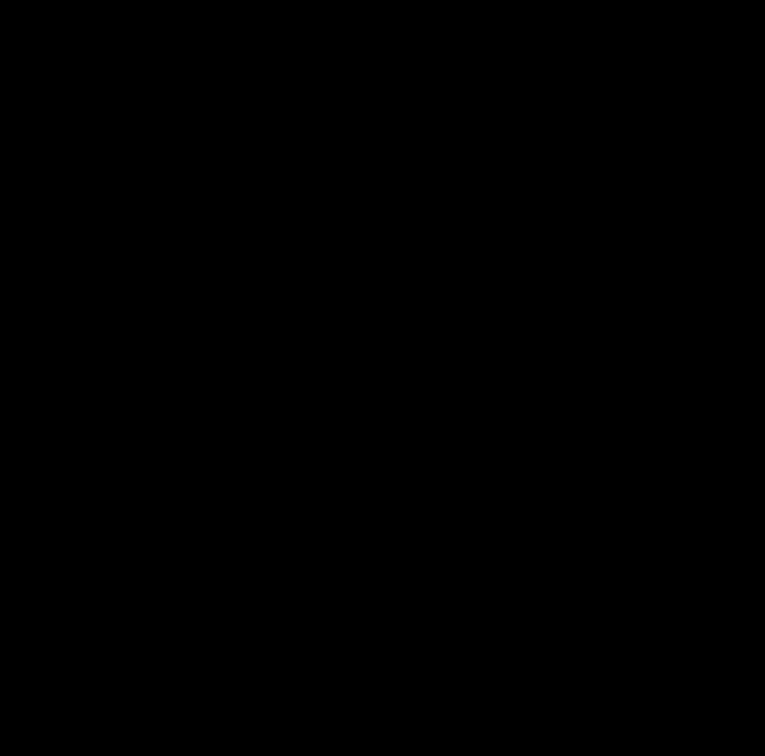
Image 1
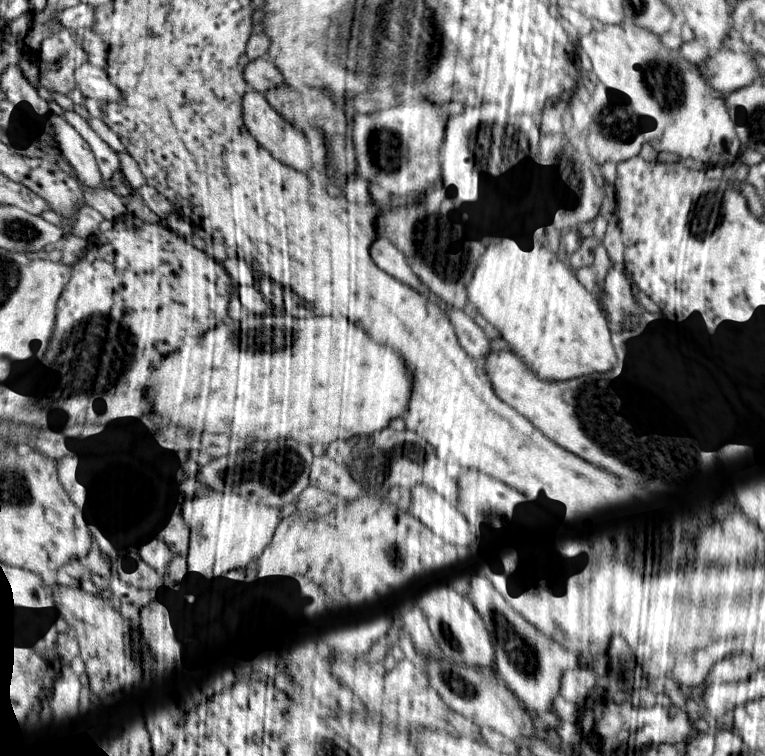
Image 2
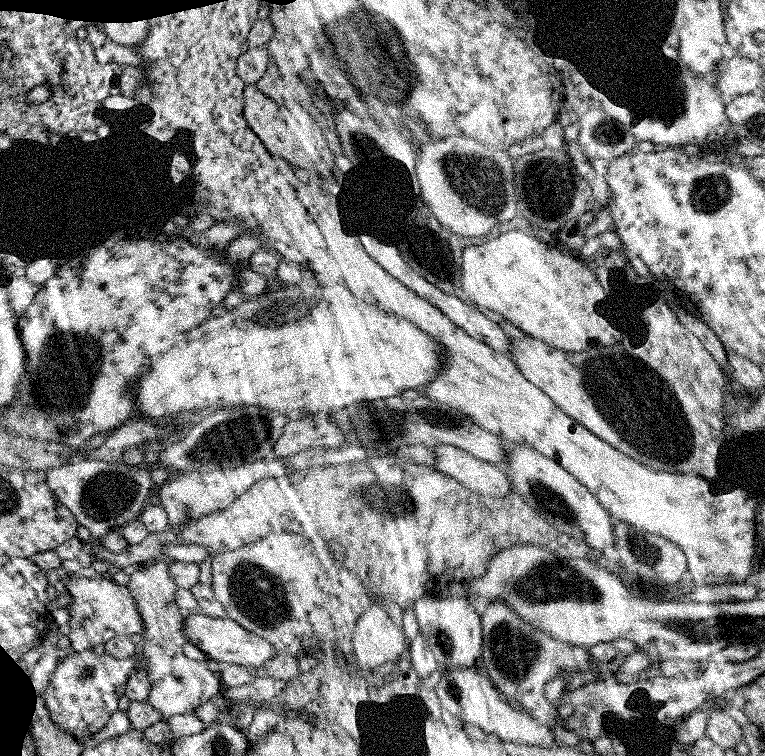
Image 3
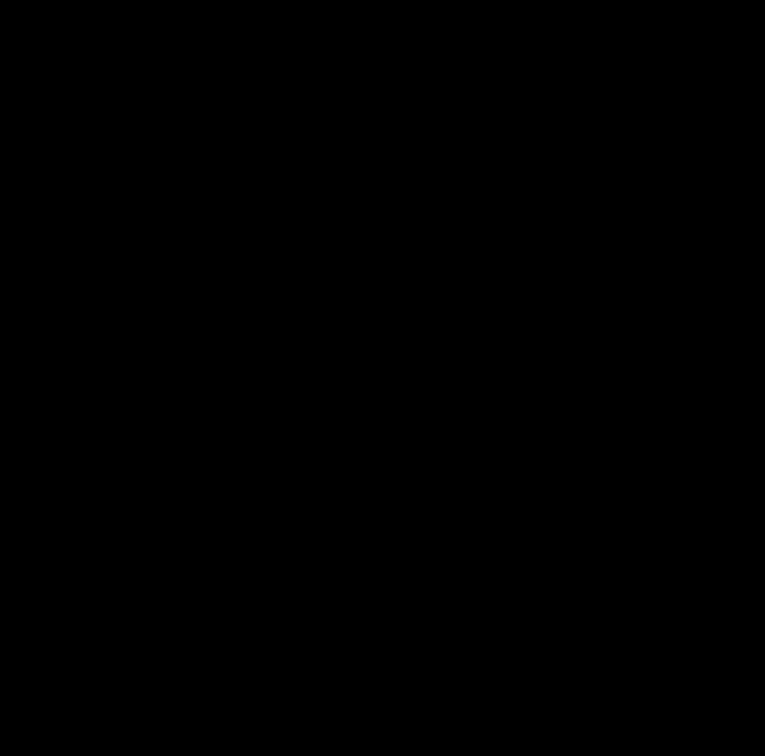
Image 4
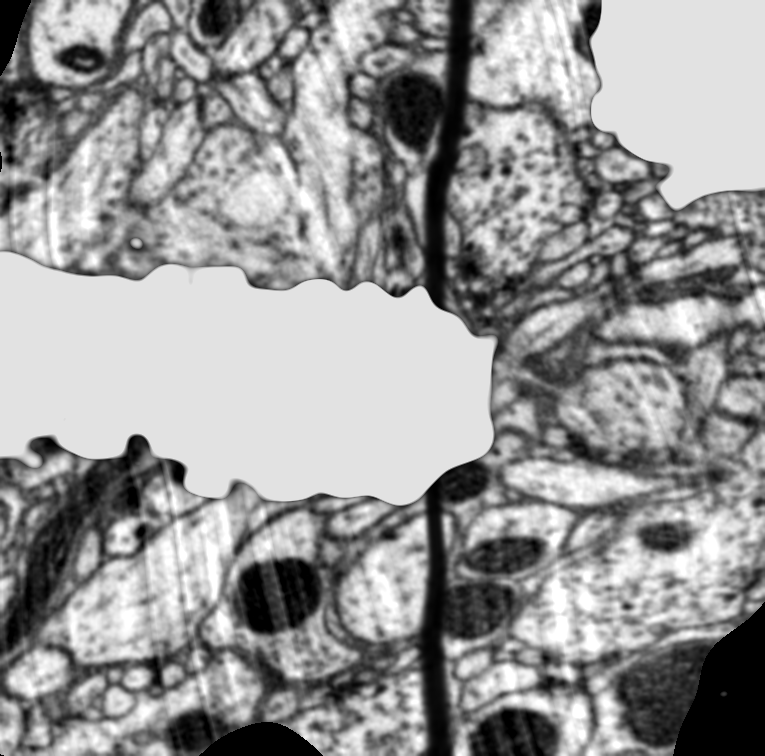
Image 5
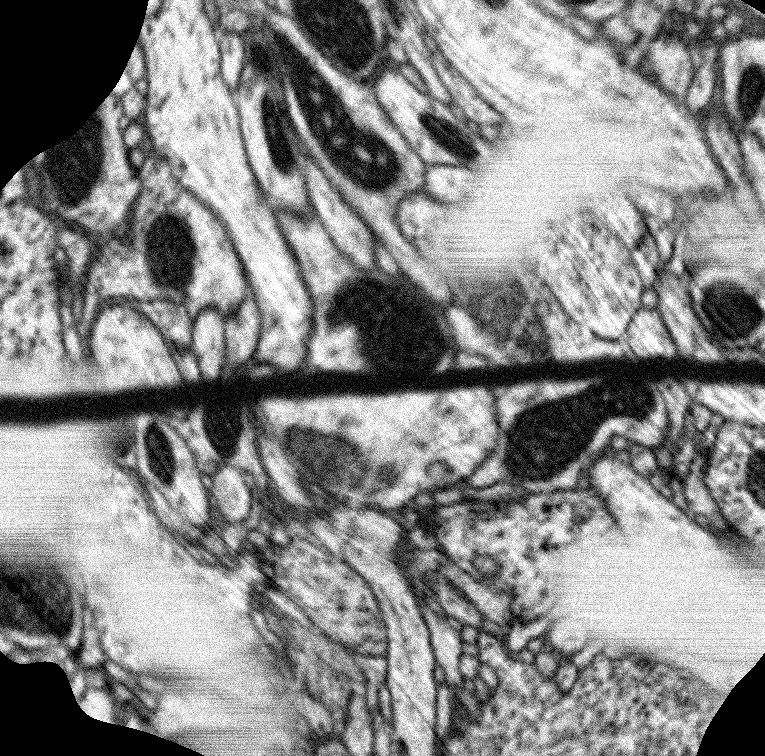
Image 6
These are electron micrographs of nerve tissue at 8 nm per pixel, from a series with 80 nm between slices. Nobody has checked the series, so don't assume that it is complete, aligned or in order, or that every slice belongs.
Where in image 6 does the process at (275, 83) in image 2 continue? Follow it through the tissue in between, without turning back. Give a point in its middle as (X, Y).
(359, 737)

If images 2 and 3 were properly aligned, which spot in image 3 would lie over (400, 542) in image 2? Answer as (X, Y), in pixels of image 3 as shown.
(400, 485)

